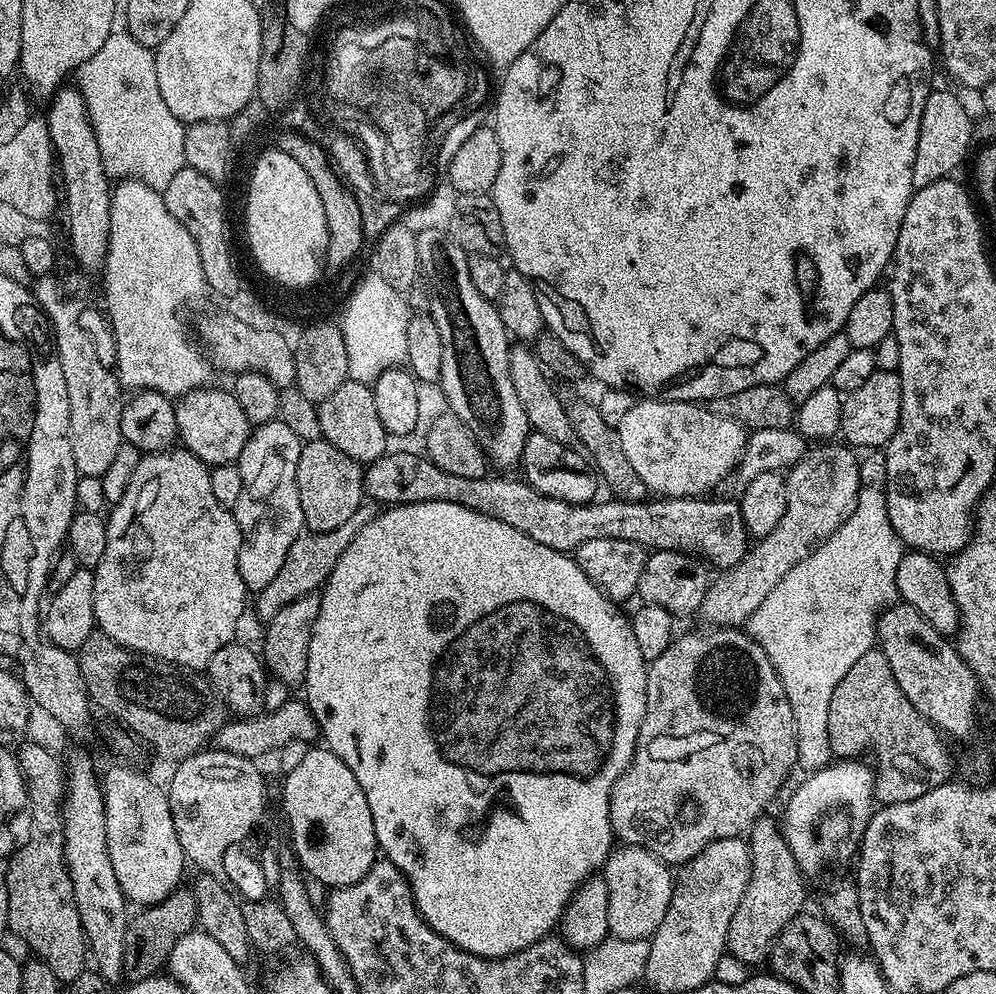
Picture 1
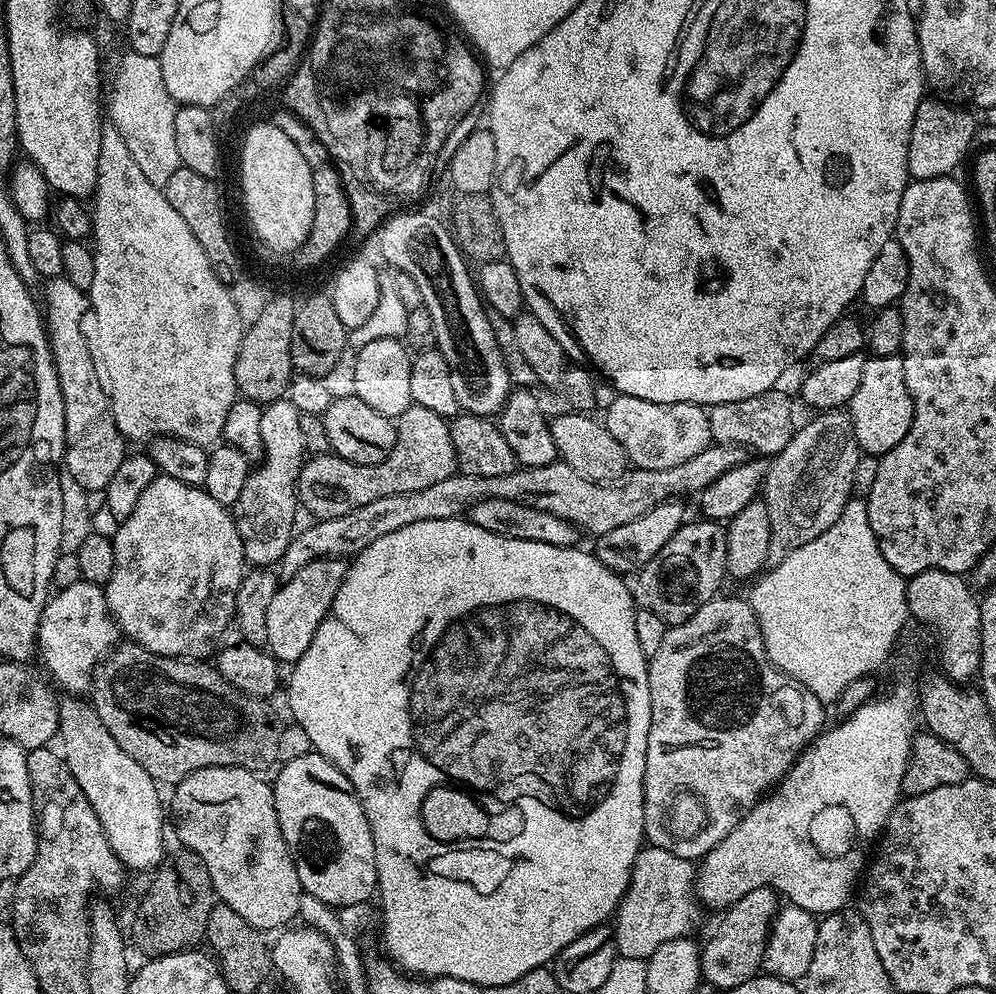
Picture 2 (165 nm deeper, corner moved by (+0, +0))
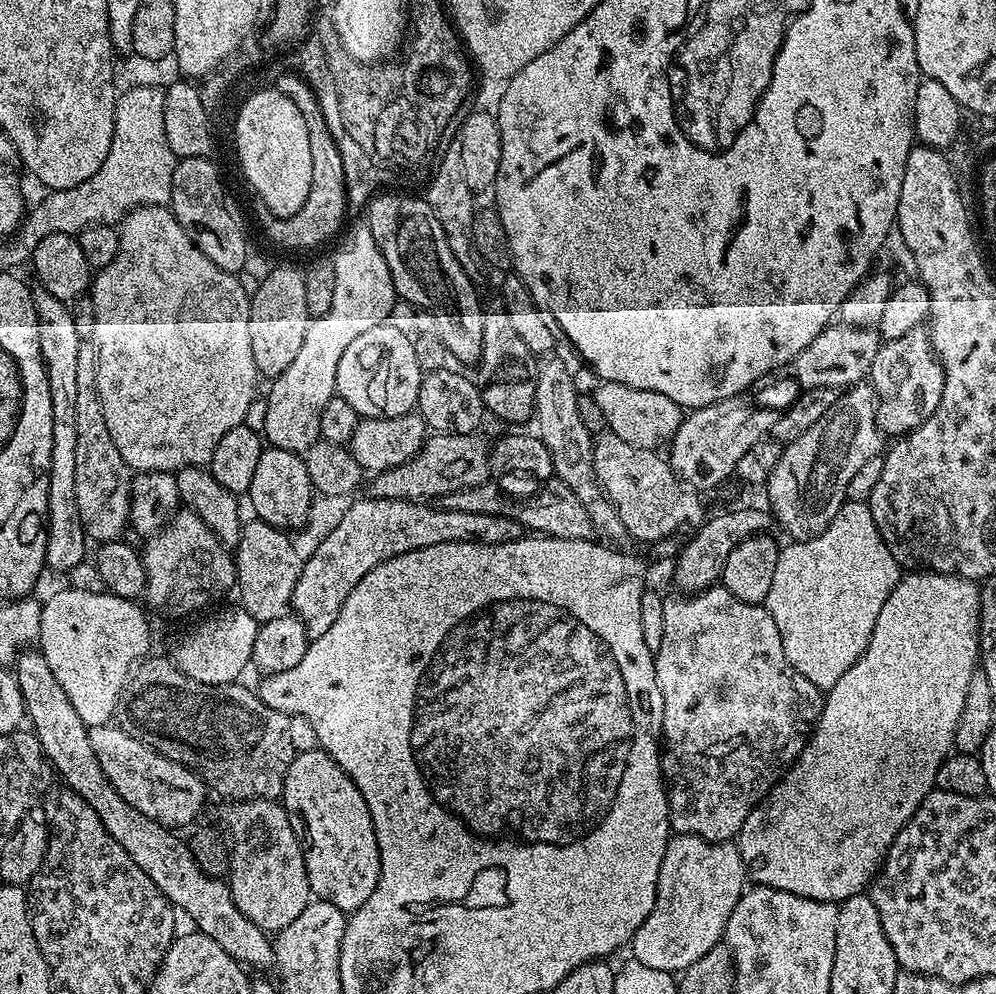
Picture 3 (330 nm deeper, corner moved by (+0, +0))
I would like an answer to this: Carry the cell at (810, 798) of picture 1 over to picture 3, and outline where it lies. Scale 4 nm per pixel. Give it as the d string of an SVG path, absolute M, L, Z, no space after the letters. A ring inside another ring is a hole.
M912 570L907 574L901 575L900 581L894 586L894 590L890 594L890 598L886 598L882 611L878 613L878 622L874 622L874 634L870 634L870 642L866 646L866 650L860 655L858 662L854 662L854 666L850 666L850 670L846 670L846 674L842 674L842 678L838 678L838 682L834 682L834 686L827 689L824 696L824 709L820 711L820 717L816 720L816 726L812 729L812 734L809 736L806 746L800 751L800 757L795 760L791 768L785 771L782 779L768 791L768 795L757 804L756 809L746 818L746 822L742 826L738 837L738 847L742 854L742 862L744 863L747 879L766 888L786 890L790 894L798 894L802 898L814 898L815 900L839 902L851 896L861 895L871 885L872 881L876 879L884 863L884 857L888 855L888 847L892 845L894 838L898 838L902 826L906 826L906 822L914 814L914 810L918 810L918 806L936 788L938 766L942 766L942 762L953 751L958 718L962 714L962 702L966 702L966 689L970 686L970 678L978 671L978 657L980 655L980 588L977 581L968 580L965 576L947 576L941 572L925 572L923 570Z

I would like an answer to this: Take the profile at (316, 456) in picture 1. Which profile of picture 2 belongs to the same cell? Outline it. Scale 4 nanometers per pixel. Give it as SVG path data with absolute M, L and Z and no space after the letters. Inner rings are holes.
M413 403L395 421L396 445L394 450L382 462L377 464L359 464L335 454L312 454L300 468L300 477L296 480L299 503L316 520L338 518L374 502L374 498L386 498L386 494L406 494L426 490L442 478L450 478L457 471L456 451L450 438L449 421Z

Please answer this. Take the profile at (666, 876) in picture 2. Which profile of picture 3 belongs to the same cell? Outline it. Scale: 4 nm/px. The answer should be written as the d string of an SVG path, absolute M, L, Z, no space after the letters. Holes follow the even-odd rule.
M694 834L673 835L662 858L654 910L631 938L631 959L654 966L654 970L683 972L723 941L726 922L744 891L746 873L735 843L715 844Z

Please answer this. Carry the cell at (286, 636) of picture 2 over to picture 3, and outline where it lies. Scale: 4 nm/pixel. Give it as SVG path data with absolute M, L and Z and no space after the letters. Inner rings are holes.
M377 496L363 499L353 499L353 504L341 514L340 521L325 534L324 541L312 553L307 553L302 574L298 578L298 586L294 586L291 611L304 623L309 637L315 638L326 634L326 630L334 626L334 618L338 618L342 602L350 598L350 590L354 590L354 586L358 586L358 582L366 578L366 574L370 574L370 570L374 570L374 566L378 566L383 560L389 560L398 554L406 554L410 550L436 546L442 542L473 540L479 544L501 544L507 540L519 540L526 532L518 522L502 518L498 514L469 514L467 510L450 510L432 502L415 500L395 500Z

